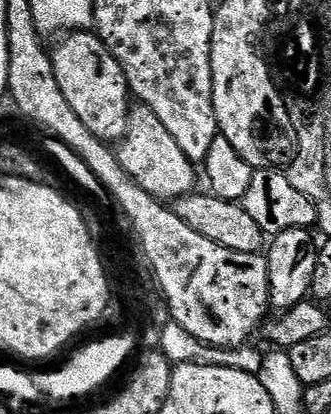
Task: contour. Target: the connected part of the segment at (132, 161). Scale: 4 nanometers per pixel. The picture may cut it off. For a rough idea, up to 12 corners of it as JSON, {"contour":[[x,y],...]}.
{"contour":[[133,105],[120,166],[147,194],[197,189],[197,167],[148,106]]}

